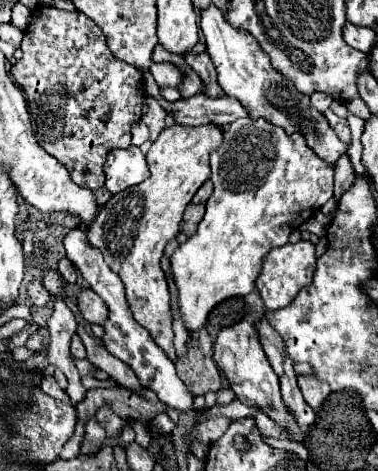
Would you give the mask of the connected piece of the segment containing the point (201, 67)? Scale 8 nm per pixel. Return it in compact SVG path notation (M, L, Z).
M205 51L203 53L187 53L185 61L203 79L205 93L209 97L221 97L223 95L223 89L217 83L217 71L215 71L215 67L211 63L211 57Z

